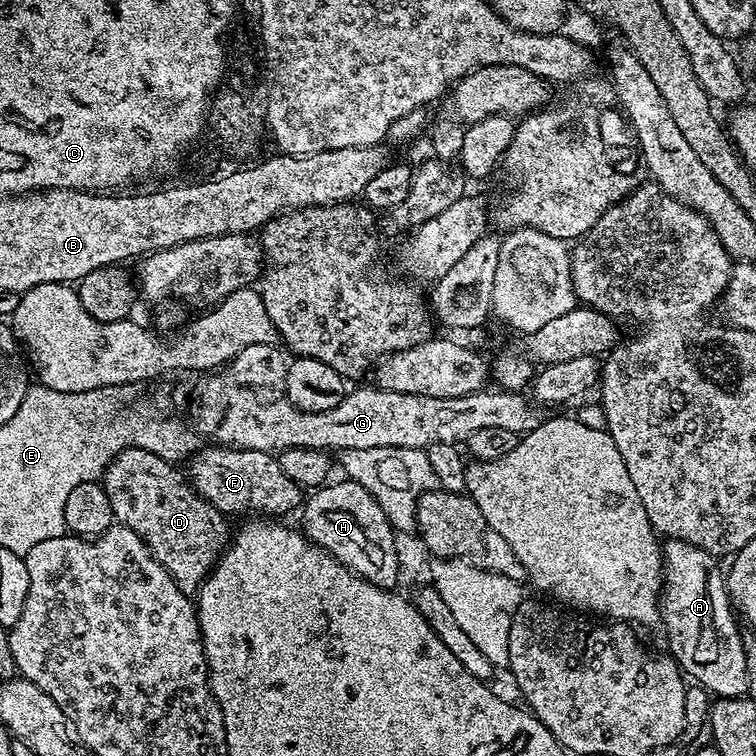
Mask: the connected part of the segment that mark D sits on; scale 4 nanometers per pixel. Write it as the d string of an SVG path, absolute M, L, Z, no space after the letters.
M123 448L116 457L108 463L102 477L102 487L106 498L110 498L110 510L115 523L125 524L138 538L144 540L144 545L152 551L152 558L157 560L174 578L178 590L182 590L188 597L195 597L204 579L221 552L230 543L230 528L225 513L216 509L210 502L206 502L192 489L183 475L175 472L173 461L164 460L158 454L141 448Z

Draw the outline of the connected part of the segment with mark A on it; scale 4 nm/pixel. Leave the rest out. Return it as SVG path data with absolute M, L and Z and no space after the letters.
M668 540L663 545L664 583L660 594L660 619L668 631L668 648L673 660L680 665L685 677L692 676L697 685L716 698L731 698L747 693L746 654L742 650L741 629L736 628L738 616L728 599L725 573L719 568L717 557L690 542Z

